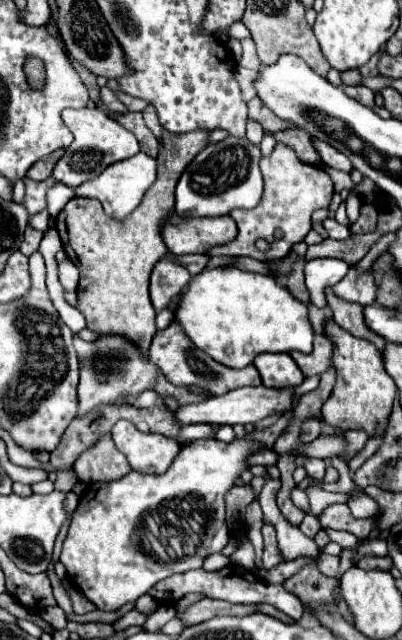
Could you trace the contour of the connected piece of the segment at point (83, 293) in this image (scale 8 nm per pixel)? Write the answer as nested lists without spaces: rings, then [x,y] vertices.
[[[151,105],[143,109],[143,119],[159,139],[161,149],[157,157],[157,181],[151,185],[151,189],[147,189],[139,207],[125,219],[115,221],[103,213],[103,207],[97,199],[73,197],[57,215],[55,229],[59,231],[67,257],[81,271],[77,287],[77,309],[85,315],[87,329],[97,335],[123,333],[123,337],[135,341],[135,345],[143,349],[143,357],[149,359],[149,345],[157,333],[155,309],[149,299],[149,275],[155,263],[167,255],[159,225],[173,211],[175,185],[193,157],[207,147],[209,131],[193,131],[183,135],[165,131],[159,125],[157,111]]]

